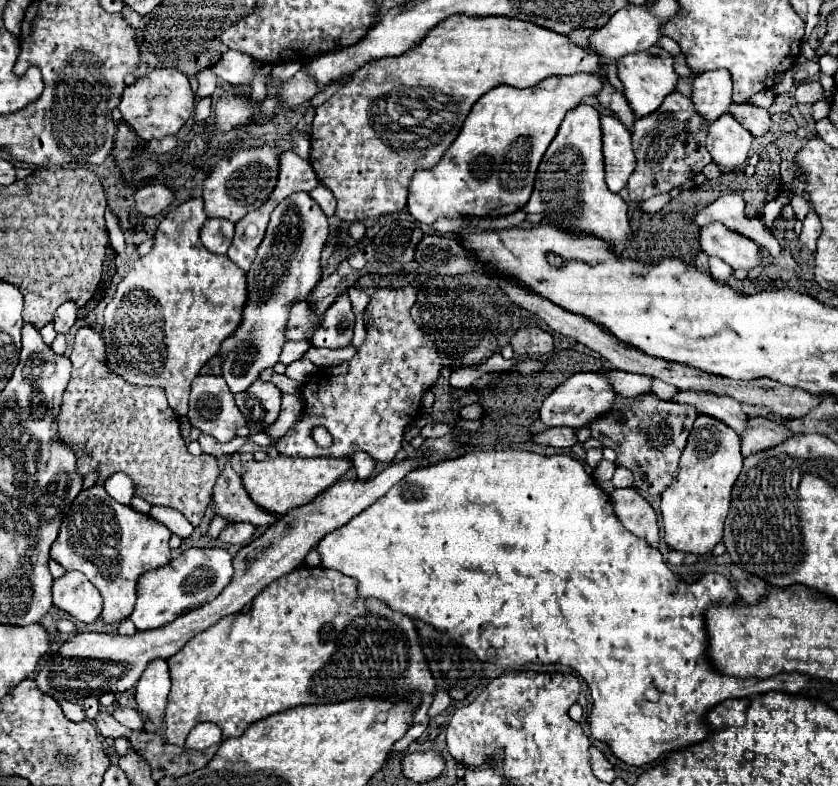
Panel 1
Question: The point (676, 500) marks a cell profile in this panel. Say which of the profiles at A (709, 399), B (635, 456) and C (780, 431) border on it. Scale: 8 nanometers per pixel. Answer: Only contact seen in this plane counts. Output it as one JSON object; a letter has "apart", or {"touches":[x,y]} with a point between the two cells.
{"A":{"touches":[719,421]},"B":{"touches":[680,457]},"C":{"touches":[740,445]}}

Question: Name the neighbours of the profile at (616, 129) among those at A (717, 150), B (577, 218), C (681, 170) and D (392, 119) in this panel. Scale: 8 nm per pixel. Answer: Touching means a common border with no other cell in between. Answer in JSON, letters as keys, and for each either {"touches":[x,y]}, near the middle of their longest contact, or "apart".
{"A":"apart","B":{"touches":[603,159]},"C":{"touches":[634,157]},"D":{"touches":[620,121]}}

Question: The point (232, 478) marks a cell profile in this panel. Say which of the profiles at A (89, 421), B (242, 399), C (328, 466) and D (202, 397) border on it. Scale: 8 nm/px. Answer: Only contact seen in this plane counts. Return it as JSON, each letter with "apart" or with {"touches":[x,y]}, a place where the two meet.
{"A":{"touches":[213,487]},"B":"apart","C":{"touches":[253,498]},"D":"apart"}

